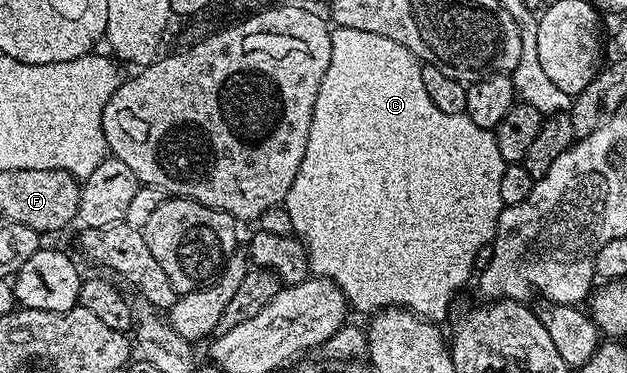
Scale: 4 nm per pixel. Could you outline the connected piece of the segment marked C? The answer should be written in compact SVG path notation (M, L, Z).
M336 27L332 33L330 67L326 69L326 77L322 77L322 85L314 101L306 157L302 157L298 177L294 177L294 185L290 185L290 193L282 205L288 210L296 238L303 242L308 251L311 274L337 283L355 310L357 307L360 311L375 313L385 307L407 307L425 320L441 321L448 315L448 306L451 305L456 290L471 277L472 266L475 265L480 250L483 247L485 250L496 237L496 222L501 209L505 207L500 188L506 164L502 153L498 153L496 136L489 128L474 125L474 121L464 115L442 113L442 109L438 109L438 105L430 101L430 93L426 93L426 85L422 85L420 80L421 66L419 59L415 59L405 47L398 45L398 41L390 41L390 37L378 37L378 33L362 33L362 29Z

